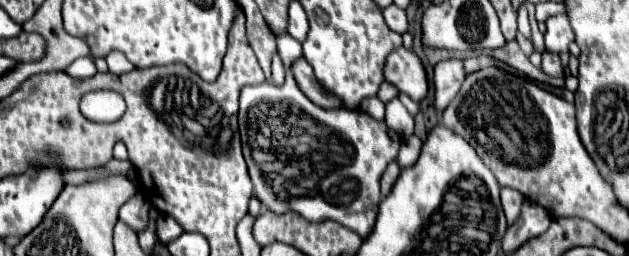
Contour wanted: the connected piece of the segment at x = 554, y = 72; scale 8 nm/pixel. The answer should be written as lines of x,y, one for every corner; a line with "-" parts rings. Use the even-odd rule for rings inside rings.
550,51
542,53
542,69
552,77
564,77
564,69
562,69
560,57
556,53
550,53

